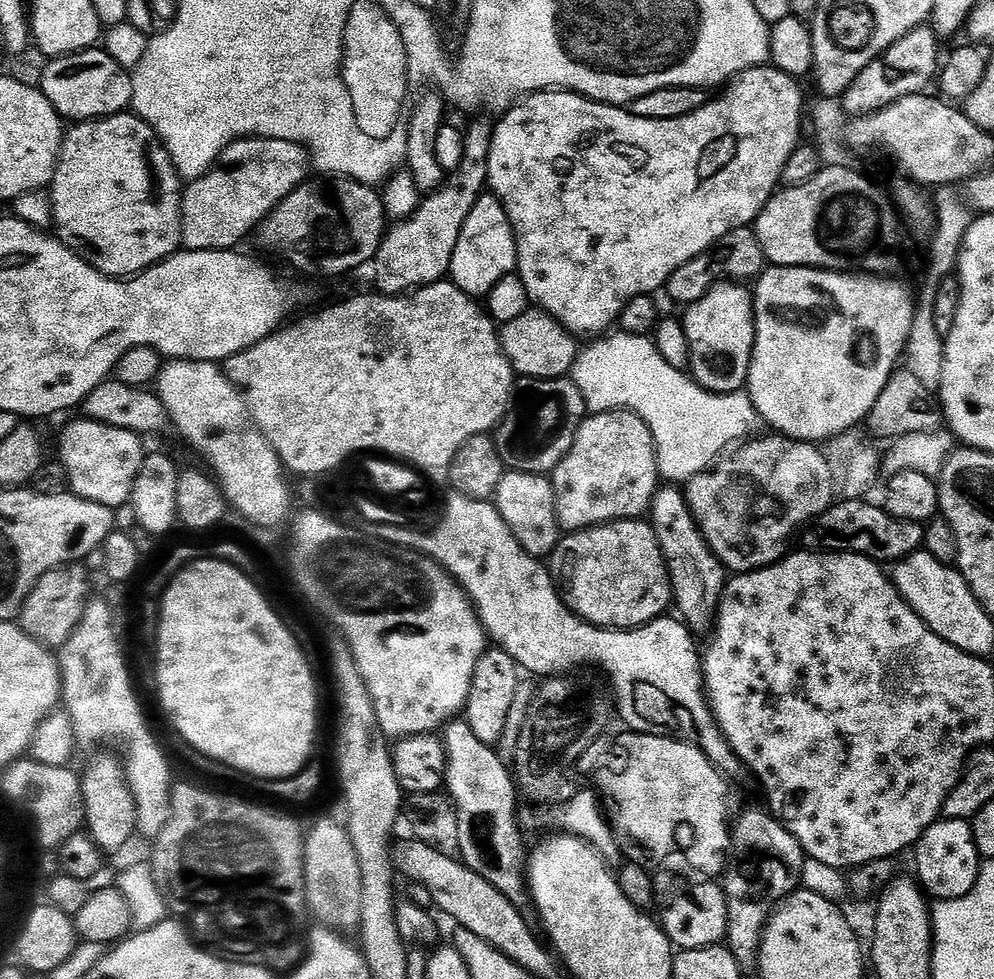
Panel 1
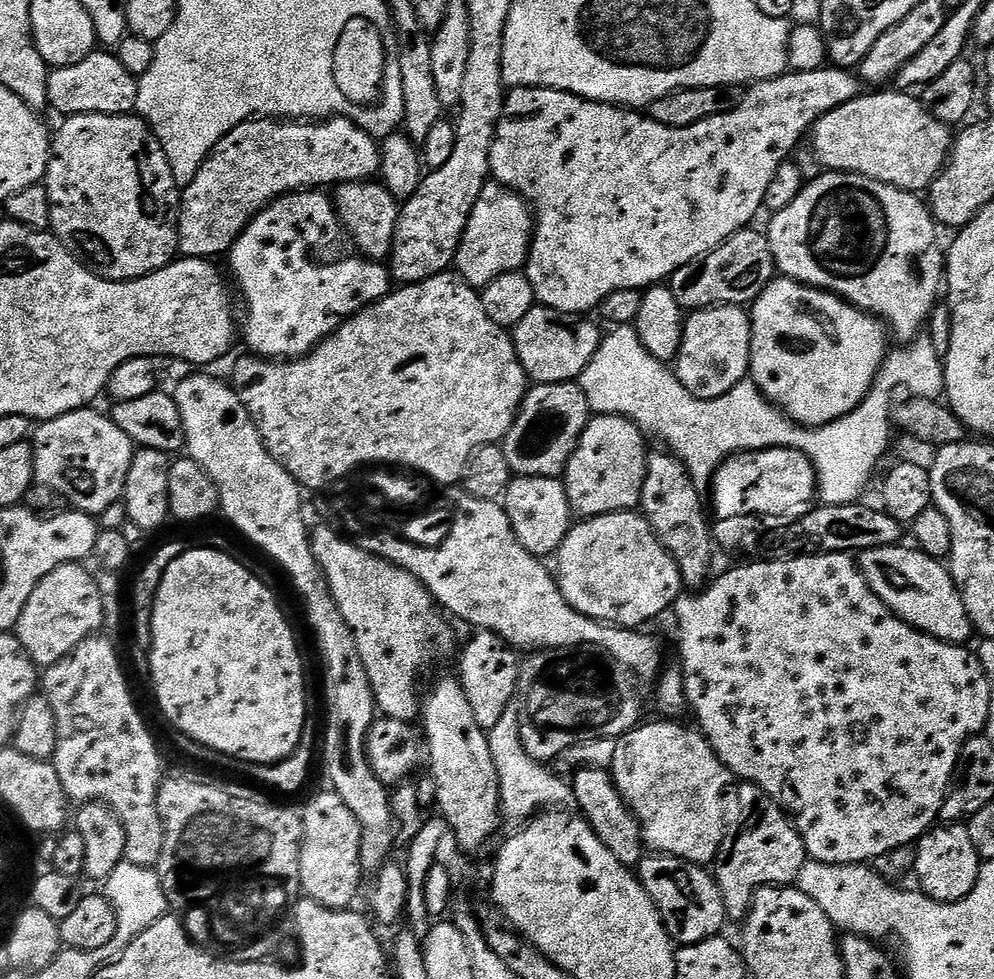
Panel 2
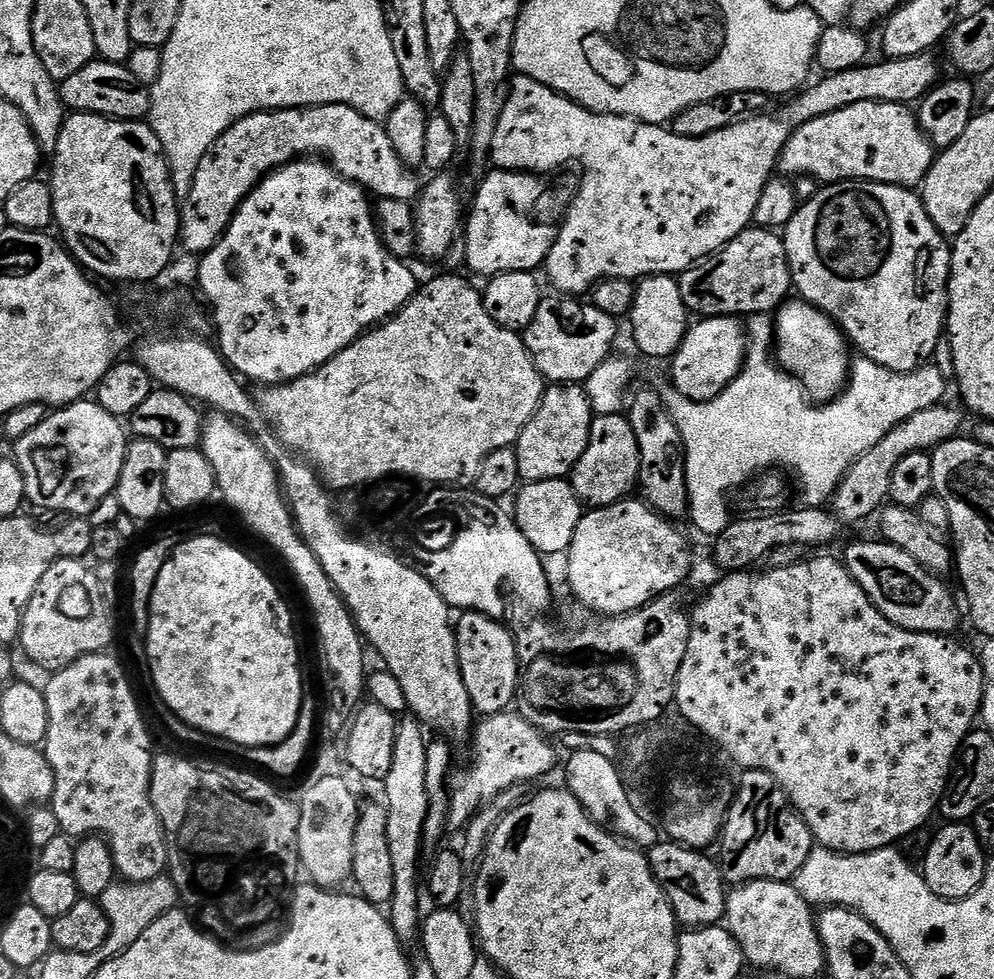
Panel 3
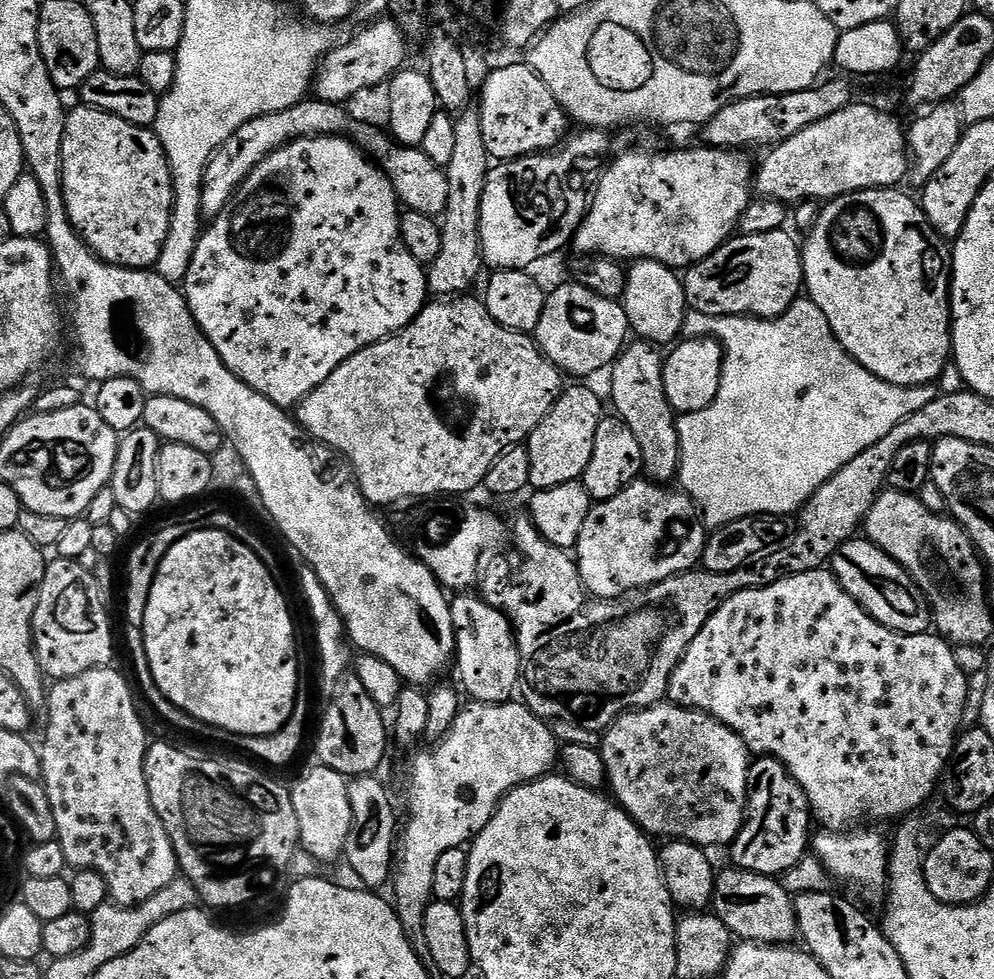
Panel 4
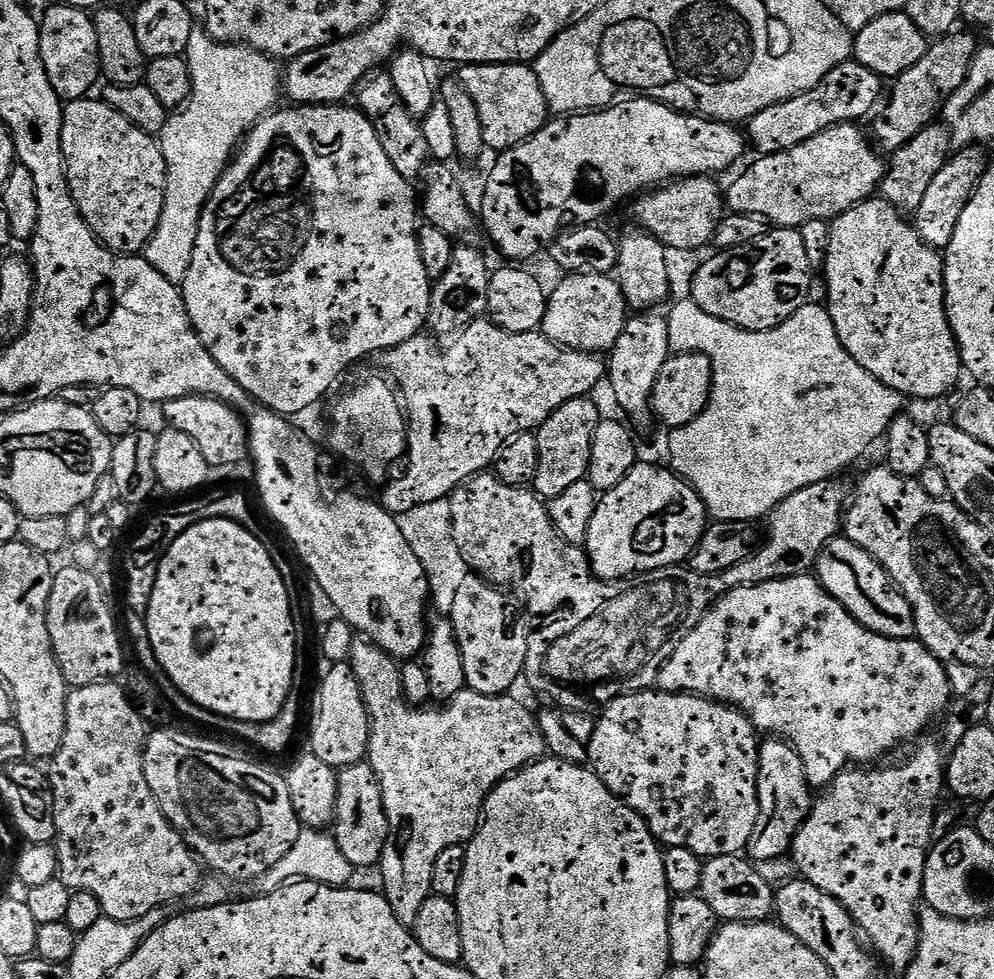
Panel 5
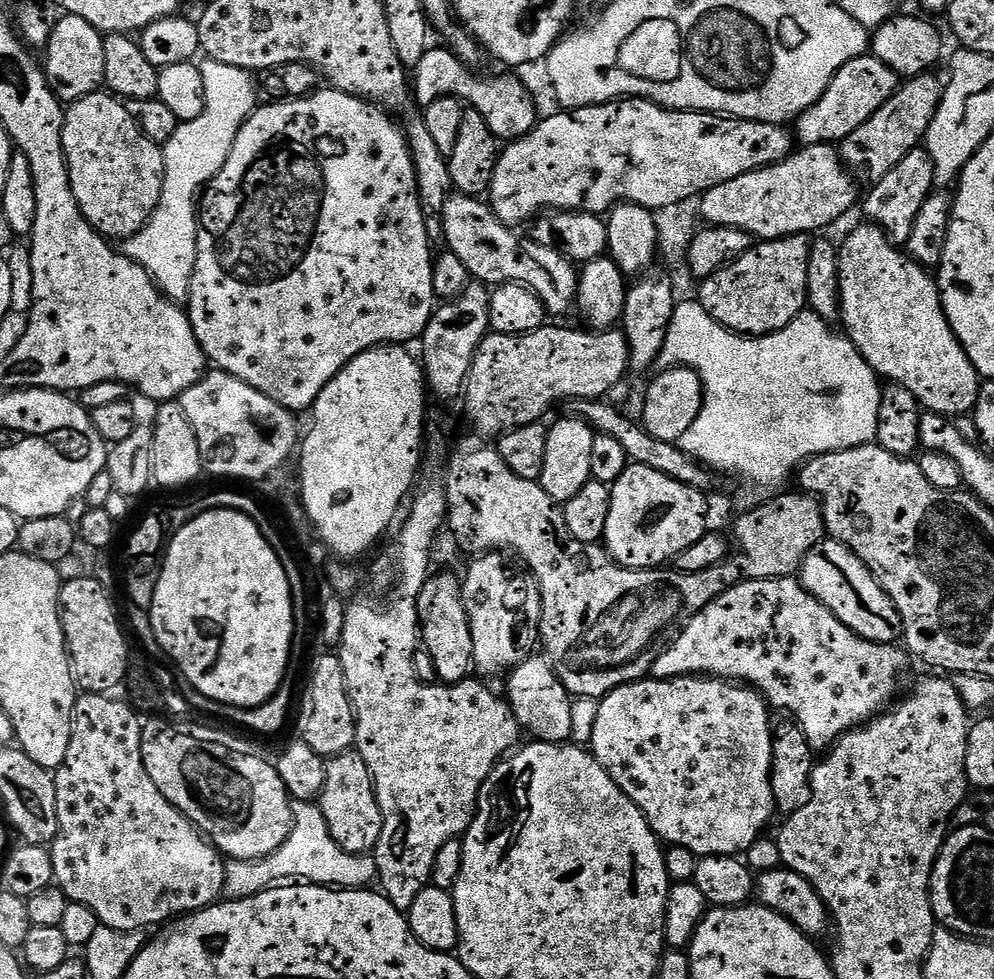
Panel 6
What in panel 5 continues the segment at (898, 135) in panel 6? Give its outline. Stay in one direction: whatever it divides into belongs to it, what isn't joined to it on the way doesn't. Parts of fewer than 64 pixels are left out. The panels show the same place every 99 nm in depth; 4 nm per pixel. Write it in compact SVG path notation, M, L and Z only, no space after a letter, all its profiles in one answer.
M953 31L947 36L941 36L935 42L929 43L926 54L922 54L919 62L914 62L910 70L895 77L892 97L883 105L884 113L872 124L871 135L875 143L885 153L897 152L914 134L918 134L926 126L930 126L943 113L944 104L962 86L968 77L968 71L978 51L978 43L971 36L973 33Z

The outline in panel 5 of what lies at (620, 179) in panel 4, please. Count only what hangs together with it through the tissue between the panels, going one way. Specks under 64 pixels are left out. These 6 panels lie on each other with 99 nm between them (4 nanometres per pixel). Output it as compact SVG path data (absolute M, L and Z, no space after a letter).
M685 176L683 180L669 182L647 194L641 195L635 201L636 220L643 231L648 232L654 238L658 238L664 243L665 248L680 252L692 252L695 248L700 248L703 244L713 243L716 231L721 220L726 215L726 196L715 184L712 176Z

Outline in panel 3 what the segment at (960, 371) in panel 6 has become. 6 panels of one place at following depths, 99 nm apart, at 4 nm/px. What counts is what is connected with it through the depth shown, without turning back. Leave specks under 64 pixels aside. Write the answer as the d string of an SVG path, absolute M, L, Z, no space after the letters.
M843 180L840 184L825 184L809 201L797 207L794 218L782 230L782 239L786 246L786 258L792 271L792 283L799 299L813 304L822 310L840 327L848 337L851 347L856 348L861 357L873 360L878 366L886 366L886 370L895 372L913 372L915 368L923 368L932 359L938 342L945 335L948 319L948 279L952 273L952 249L949 241L930 222L930 214L926 214L924 201L915 191L899 188L893 184L875 184L873 180Z

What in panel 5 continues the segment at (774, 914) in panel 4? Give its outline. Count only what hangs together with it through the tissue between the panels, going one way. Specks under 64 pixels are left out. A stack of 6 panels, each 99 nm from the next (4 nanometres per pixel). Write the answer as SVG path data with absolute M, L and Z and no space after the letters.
M743 855L713 856L705 859L698 894L704 899L706 906L714 910L716 919L720 922L756 924L760 920L768 920L776 906L773 885L759 876L755 867Z

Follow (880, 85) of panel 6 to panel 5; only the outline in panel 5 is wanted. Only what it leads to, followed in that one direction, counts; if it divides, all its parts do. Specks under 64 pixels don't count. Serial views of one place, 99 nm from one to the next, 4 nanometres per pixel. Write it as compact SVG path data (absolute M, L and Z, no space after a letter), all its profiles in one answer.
M850 58L846 63L830 70L830 74L826 74L826 78L818 82L818 86L754 114L754 118L746 121L747 143L751 147L753 144L760 156L769 156L785 152L794 146L802 146L802 142L814 138L814 134L822 134L822 130L830 130L839 124L860 122L876 103L881 103L880 84L881 76L874 74L874 70L866 70L866 66L857 64L855 59Z

